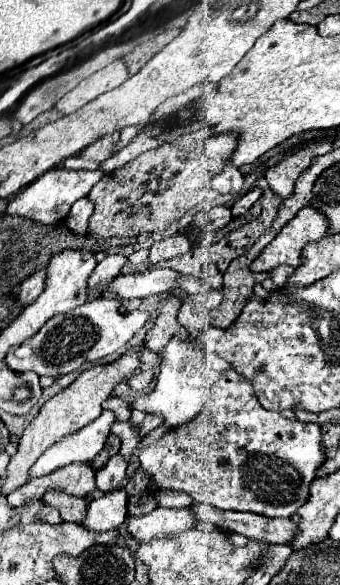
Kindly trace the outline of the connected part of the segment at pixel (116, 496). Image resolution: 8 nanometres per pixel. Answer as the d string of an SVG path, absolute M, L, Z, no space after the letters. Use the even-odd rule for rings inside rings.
M124 488L106 492L102 498L92 500L88 504L88 512L82 526L92 532L116 530L126 518L126 502L128 494Z

